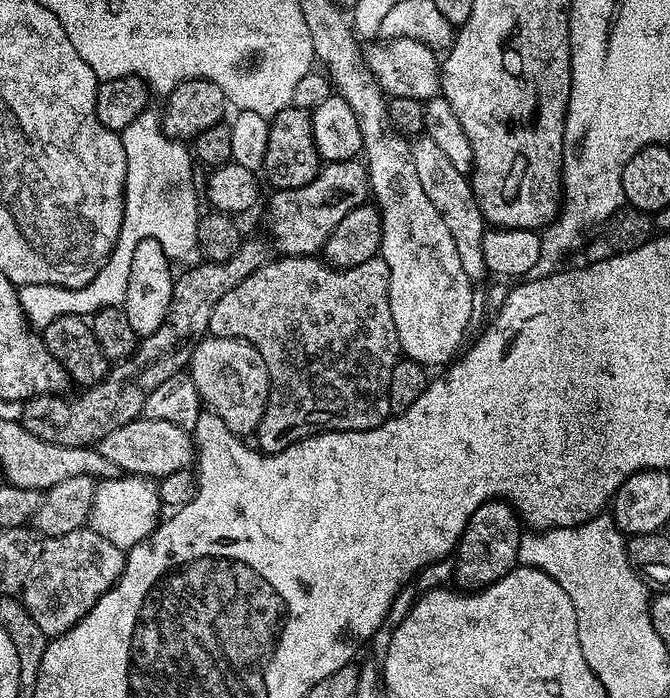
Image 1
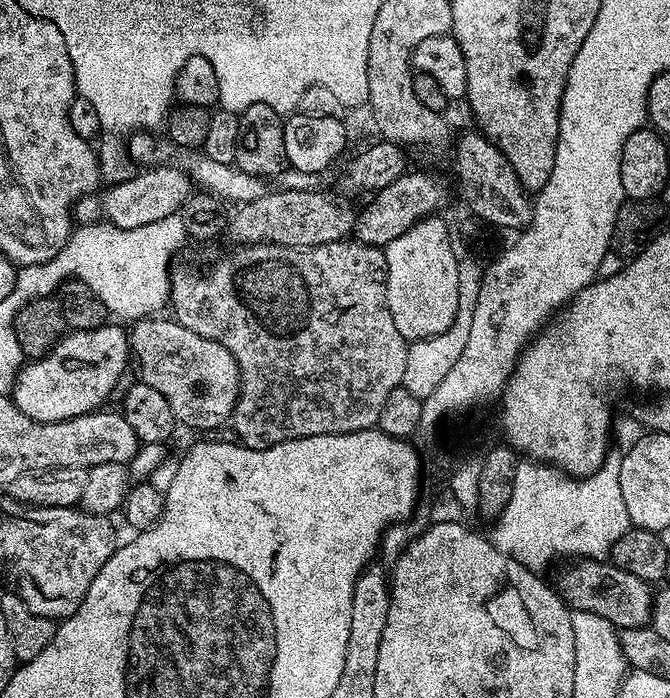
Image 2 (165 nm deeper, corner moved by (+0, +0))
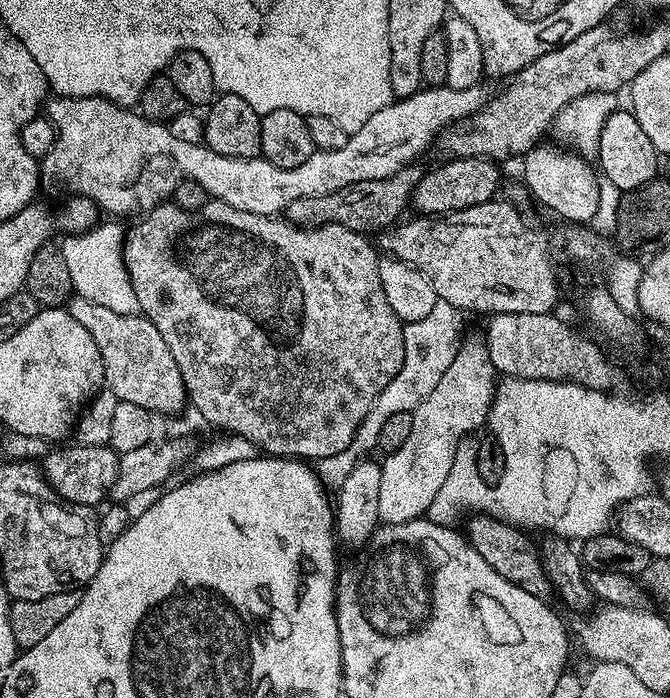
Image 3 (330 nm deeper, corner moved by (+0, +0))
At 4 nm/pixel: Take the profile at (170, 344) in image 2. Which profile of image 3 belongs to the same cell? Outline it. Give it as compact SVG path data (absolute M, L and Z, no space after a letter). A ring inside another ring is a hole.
M73 295L67 301L68 312L83 328L90 330L102 354L104 386L116 400L131 402L151 413L172 416L185 409L187 391L178 364L163 341L158 328L143 314L119 315L85 296Z

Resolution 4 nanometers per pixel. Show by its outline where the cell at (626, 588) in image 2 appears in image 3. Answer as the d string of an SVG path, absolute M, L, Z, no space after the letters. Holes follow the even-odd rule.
M472 514L468 520L468 532L466 531L468 545L474 550L478 550L478 554L482 554L482 558L486 558L486 564L494 566L494 570L498 570L498 574L502 574L502 578L514 582L514 586L522 586L522 590L535 596L551 597L554 589L544 569L537 541L535 539L532 541L528 536L531 535L517 525L510 524L506 520L499 520L496 516L483 514Z

